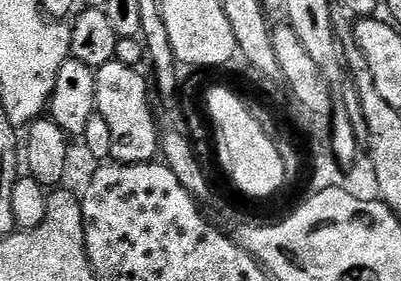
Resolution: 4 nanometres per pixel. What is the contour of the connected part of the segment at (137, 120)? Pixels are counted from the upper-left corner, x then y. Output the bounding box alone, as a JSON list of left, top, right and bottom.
[95,61,161,163]

